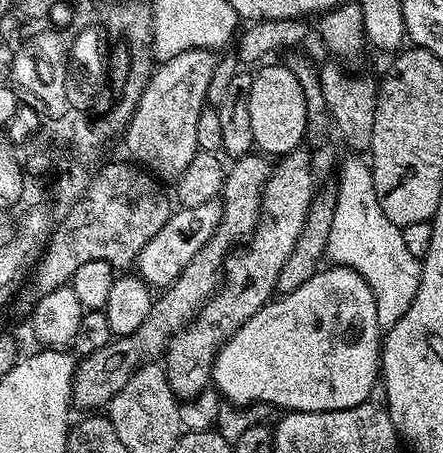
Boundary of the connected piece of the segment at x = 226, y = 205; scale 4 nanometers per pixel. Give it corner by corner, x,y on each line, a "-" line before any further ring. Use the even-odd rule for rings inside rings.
262,153
242,155
229,164
220,196
220,225
214,230
204,249
200,249
200,253
196,253
196,257
188,261
184,273
180,273
180,277
176,277
176,281
159,294
162,295
159,299
157,296
151,302
148,317
144,325
136,329
136,333
115,338
91,355
77,360
70,390
70,398
75,408
105,408
112,401
112,397
116,397
116,393
120,393
120,389
128,383
128,377
132,377
137,367
143,366
147,360
157,360
170,344
171,337
191,322
198,310
214,296
224,278
226,256
243,241
249,240
260,222
260,214
263,212
262,194
271,170
271,160

